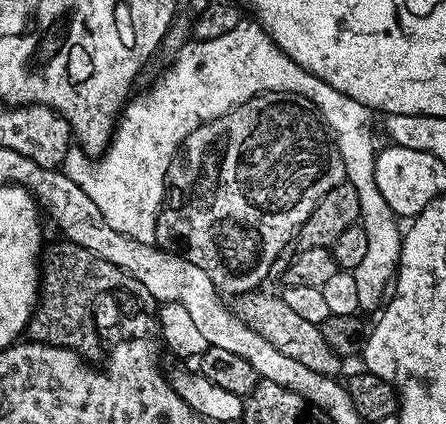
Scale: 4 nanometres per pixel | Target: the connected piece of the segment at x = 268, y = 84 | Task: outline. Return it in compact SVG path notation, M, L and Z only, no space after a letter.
M242 21L230 33L225 33L223 37L214 37L214 41L202 41L201 39L189 41L180 51L175 54L176 59L172 63L172 68L145 93L141 99L129 102L123 108L122 116L118 121L118 128L109 143L107 151L103 156L97 158L93 163L72 163L72 177L74 185L82 189L98 205L102 212L102 217L106 217L110 229L130 237L134 241L142 243L156 243L156 226L160 209L164 206L164 193L168 181L168 170L173 159L180 153L180 148L184 146L186 137L194 133L203 123L209 123L212 119L222 117L226 110L224 95L232 95L230 101L232 107L242 105L250 101L255 95L265 95L268 91L278 93L294 93L306 101L310 101L312 106L320 112L325 127L328 128L333 139L336 140L336 148L342 157L344 166L344 178L358 193L360 202L359 226L366 229L366 253L362 257L362 262L358 269L352 272L354 282L358 287L358 305L361 312L381 310L386 296L390 291L390 284L400 266L400 241L402 238L402 227L399 227L398 217L386 205L386 197L378 193L378 181L374 177L376 168L376 131L378 135L378 119L371 107L362 105L362 101L354 101L354 97L346 97L346 93L338 93L334 85L326 85L314 73L302 69L298 61L290 61L282 49L266 33L266 29L261 23L255 21Z

